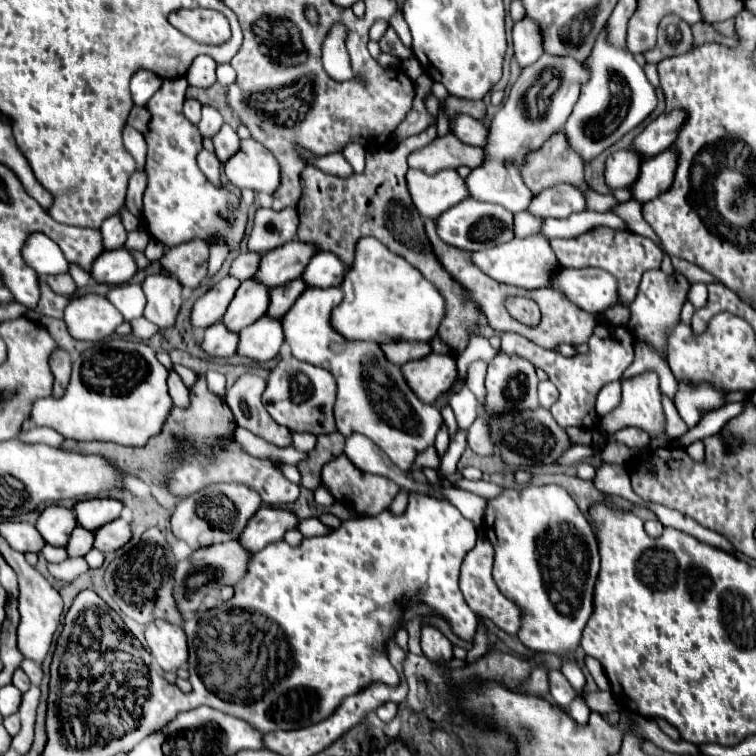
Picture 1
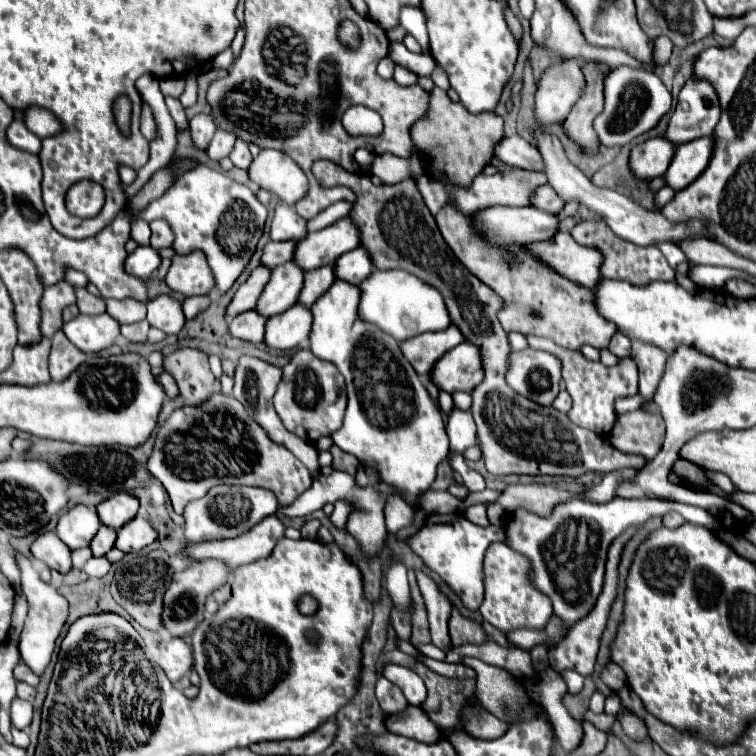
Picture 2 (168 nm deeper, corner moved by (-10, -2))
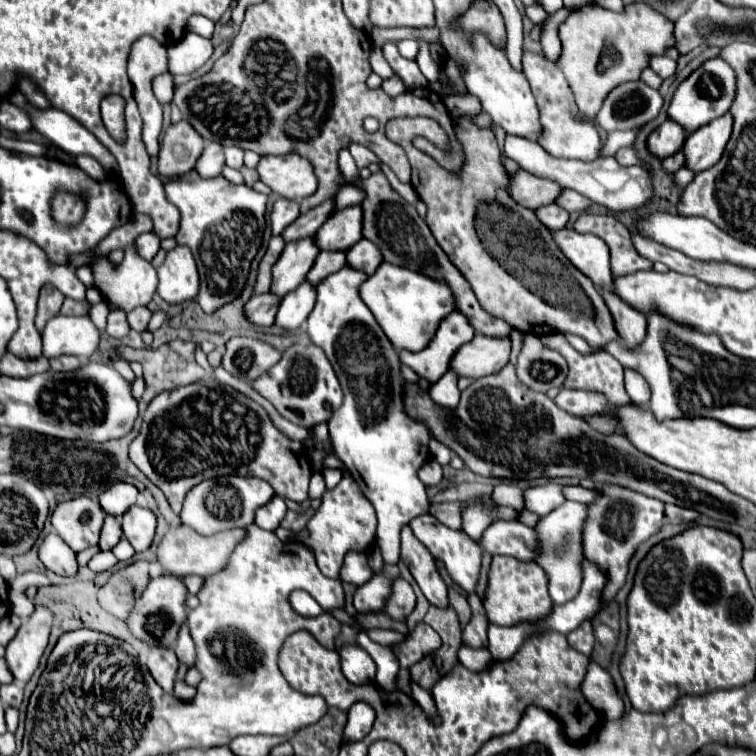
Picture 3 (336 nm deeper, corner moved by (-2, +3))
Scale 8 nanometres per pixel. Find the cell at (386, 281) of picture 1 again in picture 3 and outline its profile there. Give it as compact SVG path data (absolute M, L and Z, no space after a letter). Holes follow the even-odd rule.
M381 263L375 275L371 275L361 285L361 299L375 315L377 323L391 339L391 343L399 349L421 351L437 331L437 325L443 317L447 317L455 305L453 295L443 281L433 281L415 271L407 271L405 267L395 267L391 263Z

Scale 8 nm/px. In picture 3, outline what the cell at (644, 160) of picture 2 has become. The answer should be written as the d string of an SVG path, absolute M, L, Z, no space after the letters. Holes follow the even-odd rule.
M665 121L661 127L657 127L649 139L647 139L647 147L649 151L657 157L657 159L665 159L671 157L673 153L677 153L685 141L687 133L673 121Z

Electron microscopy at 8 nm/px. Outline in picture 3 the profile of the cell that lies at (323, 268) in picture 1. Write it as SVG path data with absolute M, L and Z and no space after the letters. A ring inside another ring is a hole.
M361 239L359 243L355 243L353 247L349 247L345 251L345 255L347 255L347 265L349 267L359 269L367 275L373 275L377 271L379 263L383 261L379 249L369 239Z

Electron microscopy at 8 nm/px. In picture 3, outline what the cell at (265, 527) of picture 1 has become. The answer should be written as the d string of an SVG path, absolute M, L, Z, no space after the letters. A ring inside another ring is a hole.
M181 525L177 531L169 531L157 549L157 559L159 563L173 575L187 577L187 575L215 575L215 571L221 571L227 567L227 559L231 557L231 551L237 547L237 543L243 541L245 529L231 529L231 531L221 531L211 537L203 537L195 533L191 527Z

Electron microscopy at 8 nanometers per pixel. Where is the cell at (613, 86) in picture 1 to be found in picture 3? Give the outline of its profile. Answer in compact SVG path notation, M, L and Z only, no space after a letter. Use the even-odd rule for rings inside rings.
M639 79L627 81L611 89L595 117L595 123L607 133L639 129L659 115L661 105L663 99L657 89L651 89Z

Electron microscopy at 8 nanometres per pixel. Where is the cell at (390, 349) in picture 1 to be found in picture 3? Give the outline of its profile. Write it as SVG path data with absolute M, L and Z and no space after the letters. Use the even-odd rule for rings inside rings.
M453 311L451 315L447 315L447 319L443 319L443 323L439 323L433 341L423 351L401 349L399 357L403 365L411 367L419 377L427 379L433 385L449 369L449 359L453 357L453 353L473 337L475 329L469 325L465 315Z

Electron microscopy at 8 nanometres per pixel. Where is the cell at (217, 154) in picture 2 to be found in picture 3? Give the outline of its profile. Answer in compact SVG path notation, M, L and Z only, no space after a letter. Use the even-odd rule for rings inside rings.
M207 143L203 149L203 155L197 159L197 173L201 177L217 177L221 175L221 169L225 165L223 145L221 143Z

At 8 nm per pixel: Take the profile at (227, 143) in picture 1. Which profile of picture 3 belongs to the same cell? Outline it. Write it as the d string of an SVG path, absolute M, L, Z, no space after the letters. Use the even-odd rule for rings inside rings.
M227 147L225 157L227 157L227 165L233 169L239 169L243 165L243 151L239 151L239 147Z

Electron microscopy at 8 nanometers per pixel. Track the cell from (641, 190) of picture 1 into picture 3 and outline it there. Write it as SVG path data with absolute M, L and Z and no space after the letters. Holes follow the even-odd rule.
M725 113L723 117L713 119L705 127L691 133L681 147L685 155L685 167L691 169L693 173L713 167L721 159L723 149L729 141L731 123L733 123L731 115Z

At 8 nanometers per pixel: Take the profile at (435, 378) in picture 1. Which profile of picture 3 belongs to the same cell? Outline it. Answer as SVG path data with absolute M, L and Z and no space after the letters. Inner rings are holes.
M475 335L471 343L465 343L459 351L455 351L455 359L451 359L451 371L455 371L459 377L471 379L497 373L509 361L509 351L509 339Z

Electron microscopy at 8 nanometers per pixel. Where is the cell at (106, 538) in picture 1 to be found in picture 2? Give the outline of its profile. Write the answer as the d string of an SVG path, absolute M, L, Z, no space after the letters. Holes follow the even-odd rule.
M135 516L117 532L115 546L123 552L139 552L145 546L153 544L155 540L157 540L157 530L151 526L151 522L141 516Z

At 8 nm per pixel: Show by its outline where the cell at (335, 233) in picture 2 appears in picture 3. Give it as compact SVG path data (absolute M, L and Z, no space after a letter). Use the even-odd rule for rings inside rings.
M359 205L335 211L315 233L315 245L321 251L347 251L359 239L363 239Z

